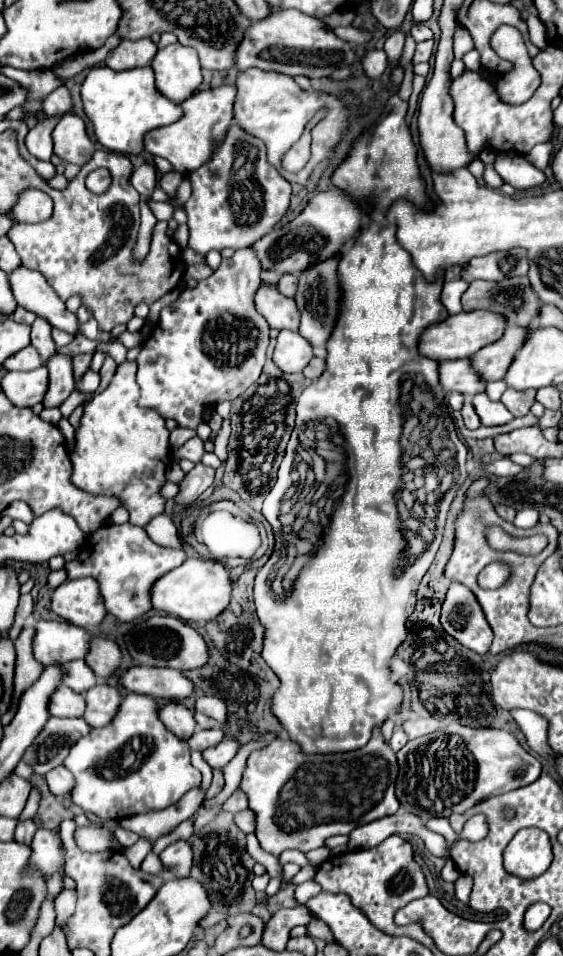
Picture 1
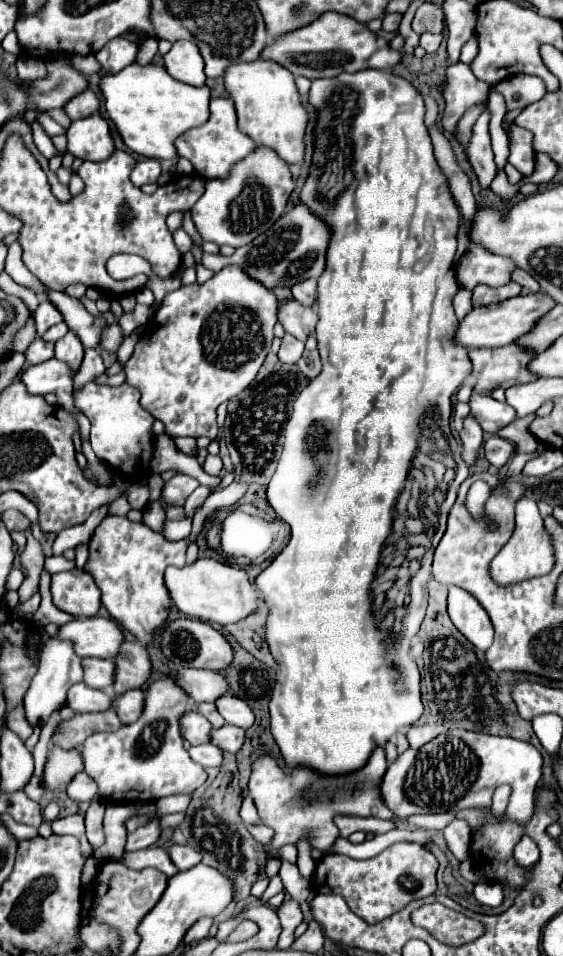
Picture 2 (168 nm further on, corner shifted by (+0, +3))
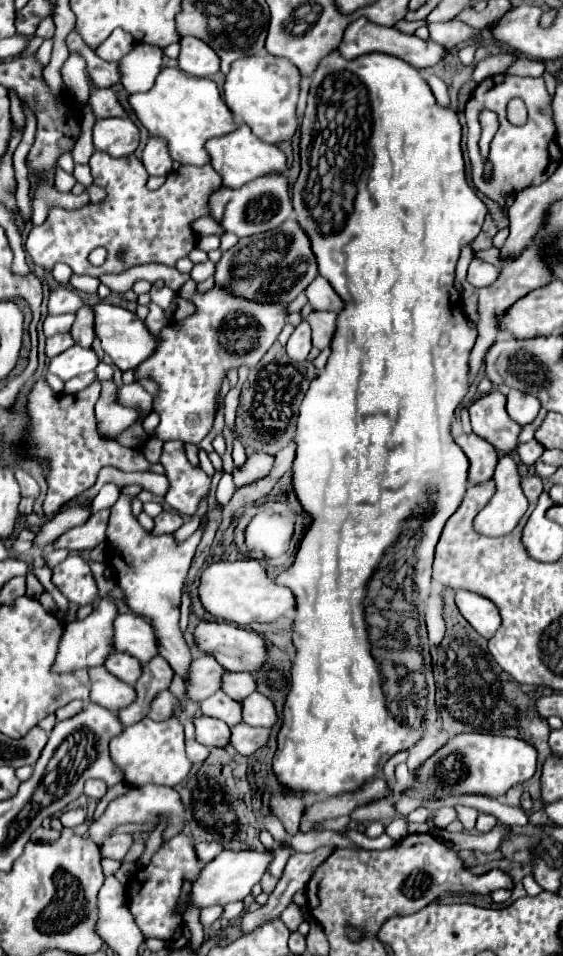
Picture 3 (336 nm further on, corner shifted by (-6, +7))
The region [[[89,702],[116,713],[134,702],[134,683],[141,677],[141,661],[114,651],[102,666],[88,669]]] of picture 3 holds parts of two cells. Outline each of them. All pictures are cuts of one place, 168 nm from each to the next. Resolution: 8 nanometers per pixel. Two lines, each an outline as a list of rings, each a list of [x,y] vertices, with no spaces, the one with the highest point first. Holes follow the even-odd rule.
[[[114,651],[106,655],[105,662],[102,664],[113,677],[118,678],[126,684],[134,685],[141,677],[141,661],[129,654]]]
[[[103,666],[88,669],[90,681],[89,702],[116,713],[134,702],[134,685],[112,676]]]

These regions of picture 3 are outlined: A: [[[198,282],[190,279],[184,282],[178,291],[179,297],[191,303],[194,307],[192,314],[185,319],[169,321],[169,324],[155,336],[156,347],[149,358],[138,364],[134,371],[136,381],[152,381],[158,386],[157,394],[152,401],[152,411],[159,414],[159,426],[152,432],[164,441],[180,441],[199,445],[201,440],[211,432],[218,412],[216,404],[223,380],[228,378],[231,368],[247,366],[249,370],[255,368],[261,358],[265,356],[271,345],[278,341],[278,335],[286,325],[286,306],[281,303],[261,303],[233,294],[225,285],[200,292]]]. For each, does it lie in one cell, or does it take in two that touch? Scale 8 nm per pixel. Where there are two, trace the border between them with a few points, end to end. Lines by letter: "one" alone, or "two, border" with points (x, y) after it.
A: one

